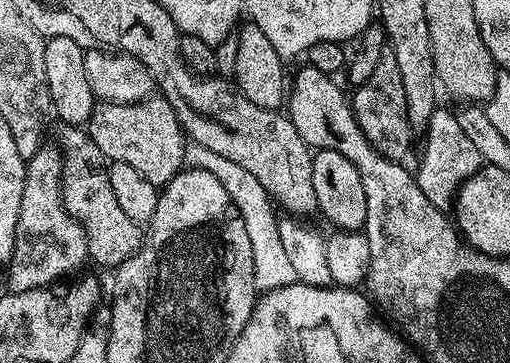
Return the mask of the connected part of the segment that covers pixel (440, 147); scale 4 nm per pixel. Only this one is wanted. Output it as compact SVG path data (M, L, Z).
M434 109L431 120L423 131L425 143L421 146L421 159L417 162L415 177L423 196L431 200L433 207L445 212L452 207L457 190L475 172L479 172L483 165L475 144L471 144L470 138L459 129L459 120L451 109Z

